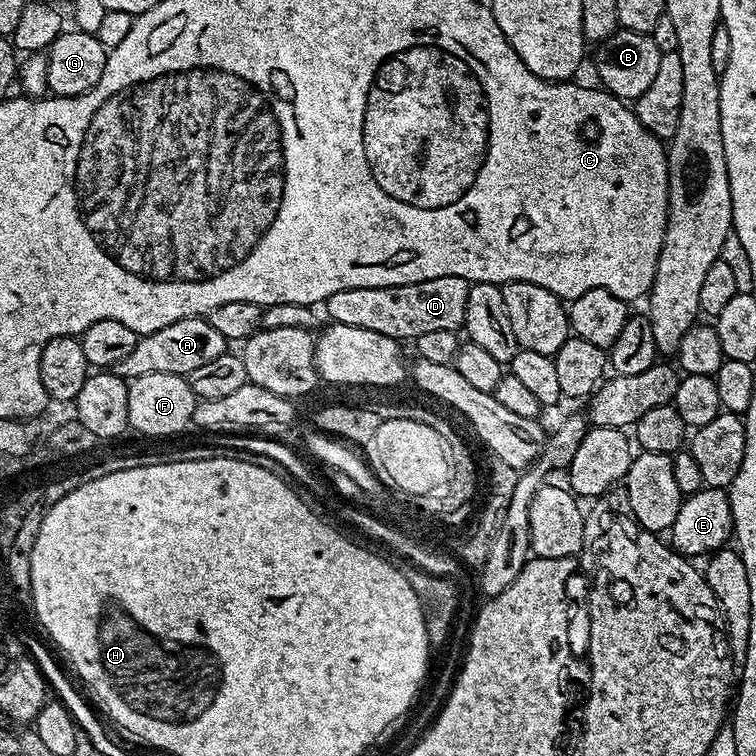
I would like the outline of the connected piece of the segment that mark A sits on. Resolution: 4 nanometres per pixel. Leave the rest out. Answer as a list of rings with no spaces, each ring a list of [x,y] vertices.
[[[205,317],[178,318],[178,322],[170,322],[170,326],[162,326],[162,330],[139,337],[134,350],[130,350],[130,354],[126,354],[126,358],[122,358],[114,370],[126,381],[142,378],[142,374],[178,374],[188,378],[194,370],[225,355],[229,348],[228,339],[219,330],[214,330]]]

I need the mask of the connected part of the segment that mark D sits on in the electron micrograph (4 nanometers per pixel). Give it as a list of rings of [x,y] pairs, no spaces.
[[[457,276],[430,278],[426,282],[410,282],[381,288],[338,290],[327,300],[328,320],[345,326],[358,326],[375,333],[389,335],[397,341],[411,341],[430,330],[463,329],[469,281]]]

